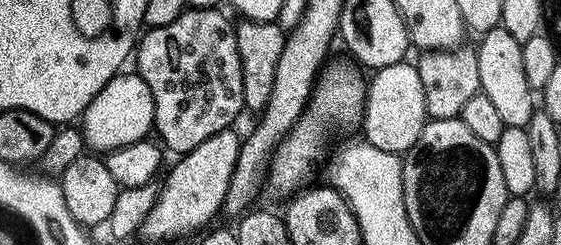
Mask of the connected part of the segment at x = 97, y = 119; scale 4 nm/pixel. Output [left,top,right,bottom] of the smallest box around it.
[80,73,154,153]

